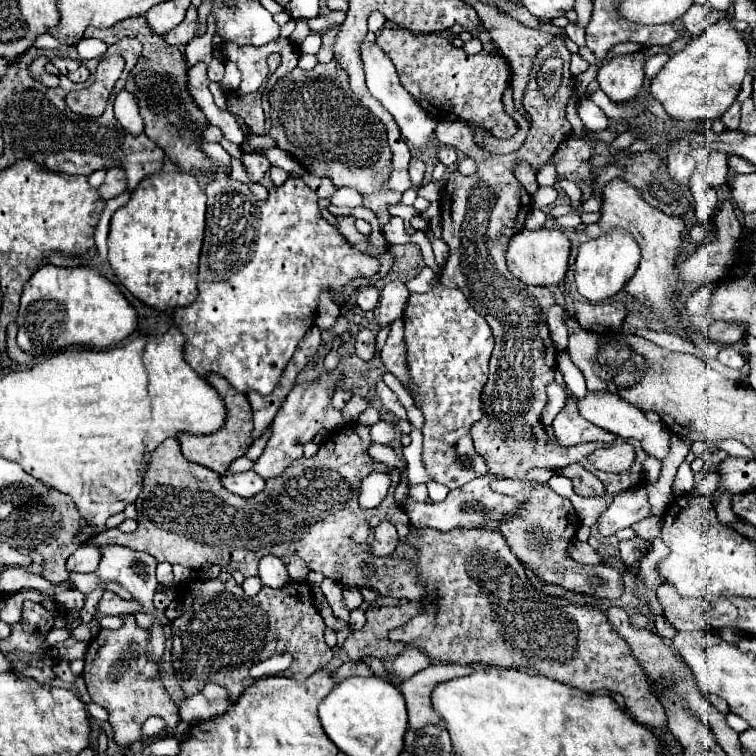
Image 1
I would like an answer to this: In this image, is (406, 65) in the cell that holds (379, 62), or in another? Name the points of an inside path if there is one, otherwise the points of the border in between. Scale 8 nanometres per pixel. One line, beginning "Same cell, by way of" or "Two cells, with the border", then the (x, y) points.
Two cells, with the border (376, 43), (394, 63), (404, 88), (414, 96), (419, 105), (425, 108), (432, 118), (438, 121)

